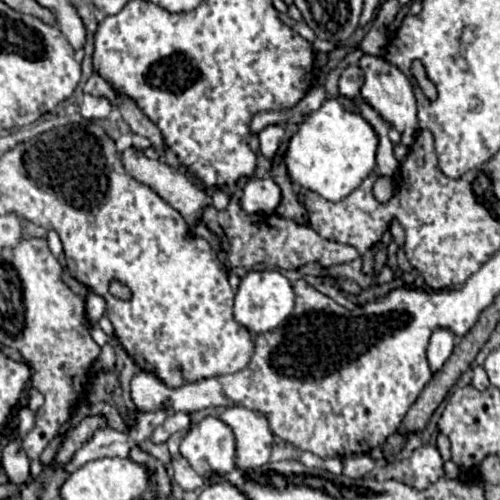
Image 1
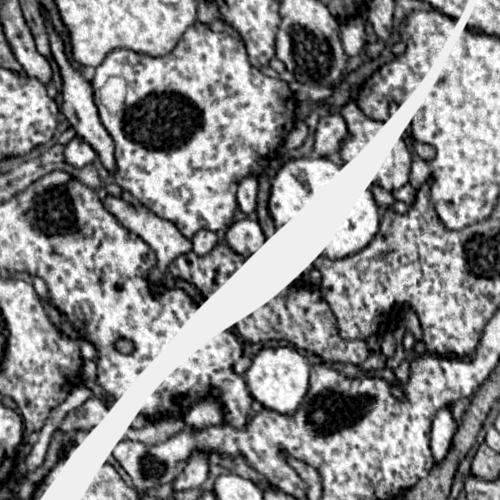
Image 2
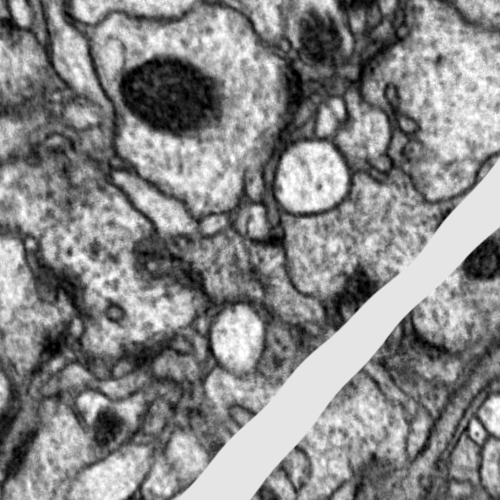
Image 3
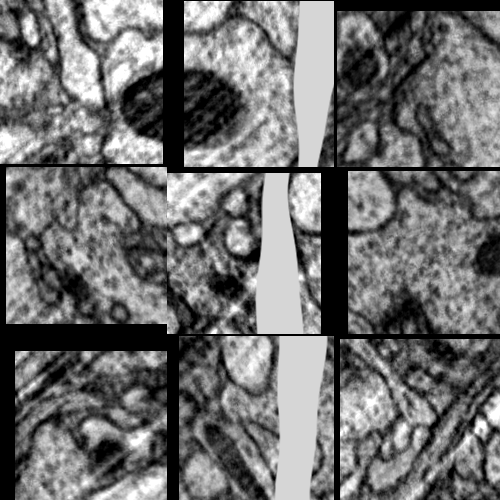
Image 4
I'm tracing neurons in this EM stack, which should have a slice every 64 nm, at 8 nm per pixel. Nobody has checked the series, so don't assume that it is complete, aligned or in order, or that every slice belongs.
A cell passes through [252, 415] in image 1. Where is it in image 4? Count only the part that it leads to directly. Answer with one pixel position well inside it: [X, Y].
[205, 480]

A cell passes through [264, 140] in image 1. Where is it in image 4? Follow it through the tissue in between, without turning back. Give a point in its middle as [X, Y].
[236, 205]

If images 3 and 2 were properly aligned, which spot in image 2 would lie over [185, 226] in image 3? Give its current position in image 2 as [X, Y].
[180, 245]

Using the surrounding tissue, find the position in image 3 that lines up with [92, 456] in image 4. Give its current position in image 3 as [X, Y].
[90, 430]

